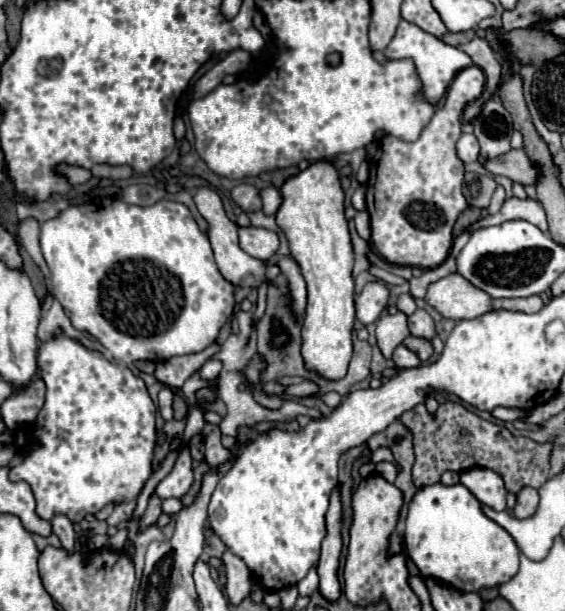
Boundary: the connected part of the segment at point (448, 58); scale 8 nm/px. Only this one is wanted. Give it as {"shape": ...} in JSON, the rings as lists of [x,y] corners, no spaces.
{"shape":[[[401,19],[401,23],[399,23],[399,27],[397,27],[393,39],[391,39],[391,43],[387,45],[385,57],[391,59],[391,61],[393,61],[393,59],[411,59],[411,61],[415,63],[417,75],[419,75],[419,79],[421,79],[421,95],[423,95],[425,101],[431,103],[431,105],[437,105],[439,99],[445,95],[447,87],[451,85],[451,81],[455,79],[455,75],[457,75],[461,69],[465,69],[465,67],[469,67],[469,65],[473,63],[471,57],[469,57],[467,53],[463,53],[461,49],[443,43],[441,39],[425,33],[423,29],[419,29],[417,25],[409,23],[409,21],[405,21],[405,19]]]}

